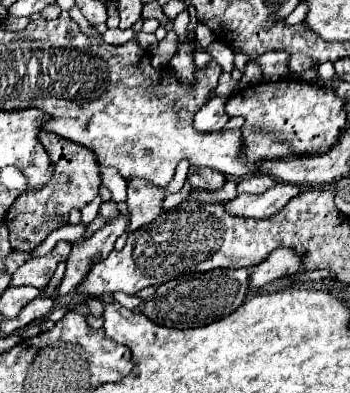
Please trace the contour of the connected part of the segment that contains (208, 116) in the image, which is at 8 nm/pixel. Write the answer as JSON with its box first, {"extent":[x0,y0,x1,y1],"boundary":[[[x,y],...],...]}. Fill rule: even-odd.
{"extent":[194,97,228,131],"boundary":[[[214,97],[210,99],[194,117],[194,127],[198,131],[222,131],[224,125],[228,123],[228,115],[224,111],[224,105],[226,105],[226,97]]]}

